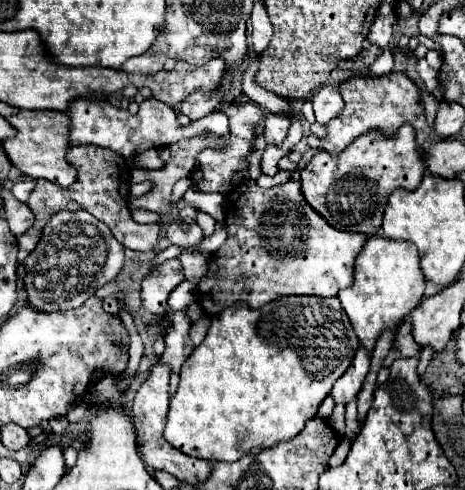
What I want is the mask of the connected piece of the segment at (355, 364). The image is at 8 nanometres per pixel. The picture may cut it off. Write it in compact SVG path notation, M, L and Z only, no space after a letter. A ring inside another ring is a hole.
M361 346L357 350L351 366L347 368L347 372L335 382L335 386L331 390L331 396L333 396L333 400L337 404L339 402L347 404L359 394L359 390L363 386L363 380L365 380L367 372L369 372L369 362L371 362L371 354Z

